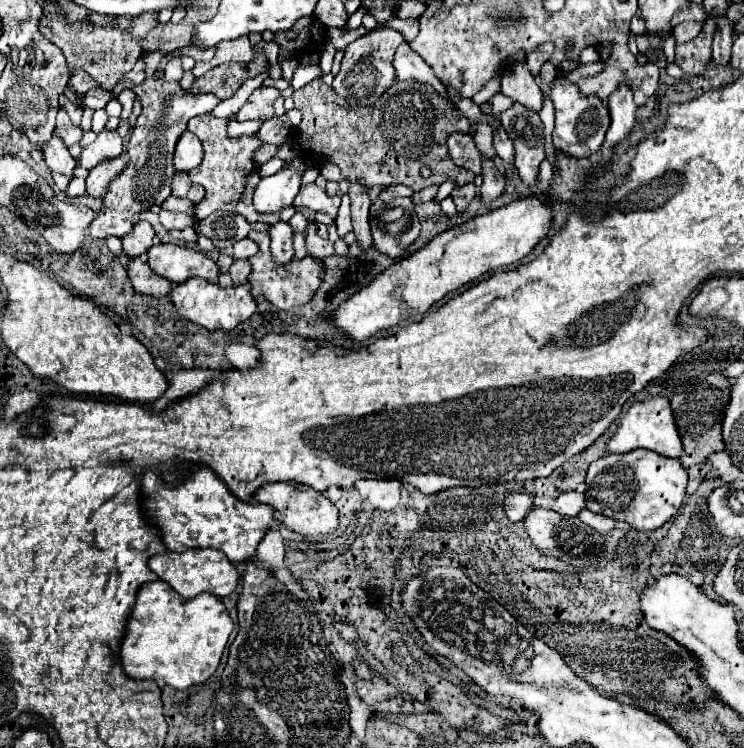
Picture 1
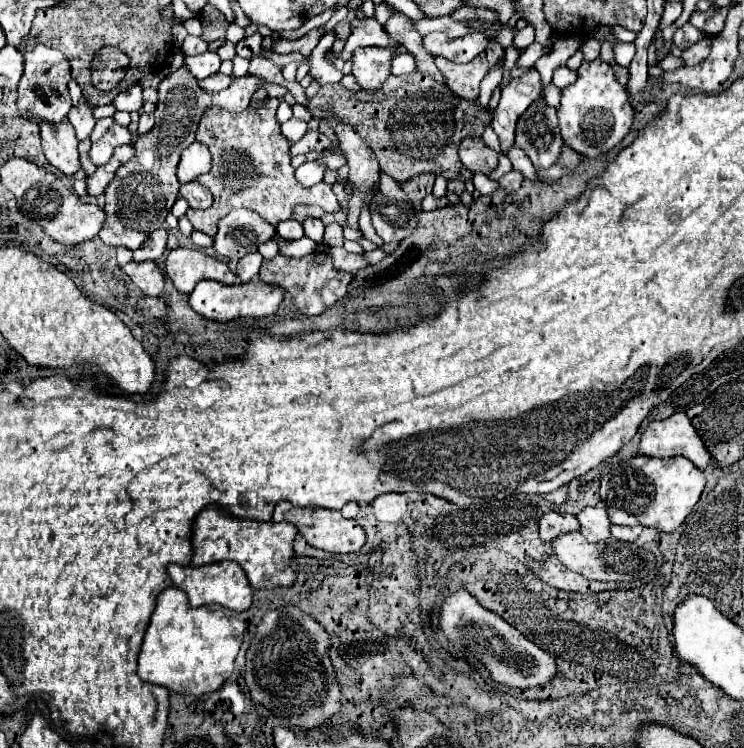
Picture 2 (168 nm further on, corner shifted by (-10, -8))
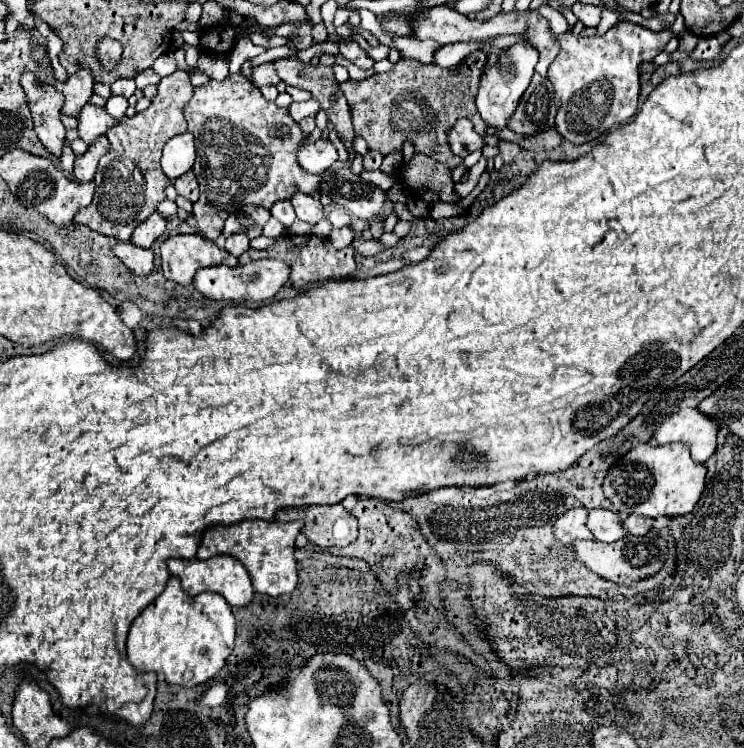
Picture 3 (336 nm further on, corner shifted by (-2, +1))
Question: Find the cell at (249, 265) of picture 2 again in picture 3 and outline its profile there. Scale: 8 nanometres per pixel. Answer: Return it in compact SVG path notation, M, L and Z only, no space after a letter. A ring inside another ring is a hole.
M232 234L232 236L226 238L226 246L224 246L224 248L226 248L232 256L238 258L238 256L242 256L242 254L250 248L248 242L250 242L250 240L248 240L246 234Z

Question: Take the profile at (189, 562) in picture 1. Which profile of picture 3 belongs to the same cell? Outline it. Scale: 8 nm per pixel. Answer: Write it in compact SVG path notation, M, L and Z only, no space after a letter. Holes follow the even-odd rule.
M214 556L214 558L208 558L206 562L204 560L198 560L198 558L192 558L192 560L176 560L176 558L170 558L168 560L168 570L180 578L182 582L182 588L186 594L190 596L196 596L200 592L218 592L226 598L226 602L230 606L246 606L252 602L252 596L254 596L254 588L252 588L252 578L248 574L248 570L244 568L244 564L232 556Z

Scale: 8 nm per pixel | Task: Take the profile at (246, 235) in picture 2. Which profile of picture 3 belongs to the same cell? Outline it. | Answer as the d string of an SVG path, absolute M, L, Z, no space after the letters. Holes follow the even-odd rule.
M248 204L242 210L228 216L224 224L224 236L242 232L242 234L248 234L248 238L256 238L262 234L262 228L268 222L268 218L270 218L270 212L266 208Z

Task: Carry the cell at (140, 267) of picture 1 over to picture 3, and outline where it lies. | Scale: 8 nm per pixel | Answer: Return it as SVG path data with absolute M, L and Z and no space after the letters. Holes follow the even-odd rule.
M118 242L112 252L134 272L140 276L146 276L152 272L154 264L154 254L152 250L144 250L138 246L132 246L132 242Z

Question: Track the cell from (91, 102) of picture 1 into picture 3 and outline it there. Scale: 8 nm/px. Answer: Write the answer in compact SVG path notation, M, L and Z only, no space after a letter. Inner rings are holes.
M128 78L116 80L112 84L112 94L120 94L124 98L130 98L134 94L134 90L136 90L136 84L134 84L134 80L128 80Z

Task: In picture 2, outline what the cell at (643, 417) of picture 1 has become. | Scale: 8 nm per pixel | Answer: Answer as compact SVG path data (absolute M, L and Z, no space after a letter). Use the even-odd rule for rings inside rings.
M674 413L662 421L650 421L642 433L638 453L662 459L686 457L698 469L704 469L710 463L710 453L686 413Z

